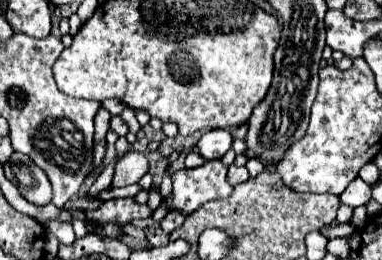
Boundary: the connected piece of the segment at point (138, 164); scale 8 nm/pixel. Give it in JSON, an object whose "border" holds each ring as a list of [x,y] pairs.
{"border":[[[129,151],[123,157],[119,157],[117,165],[115,165],[115,173],[113,173],[113,187],[127,187],[131,183],[137,183],[149,169],[149,163],[145,159],[143,153],[137,151]]]}

